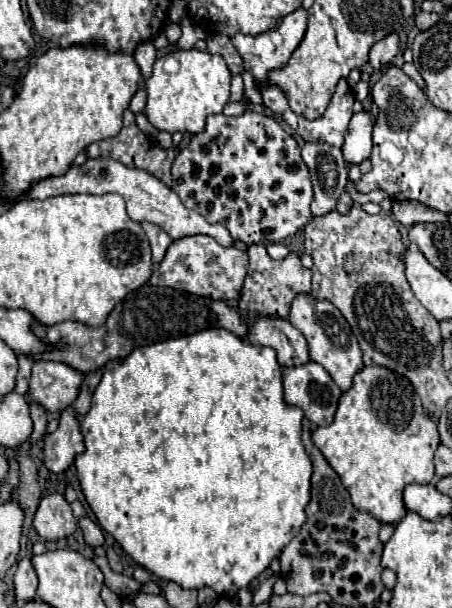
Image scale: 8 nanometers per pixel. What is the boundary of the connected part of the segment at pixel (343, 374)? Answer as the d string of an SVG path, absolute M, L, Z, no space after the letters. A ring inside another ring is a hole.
M299 294L293 304L291 304L291 314L289 314L289 322L305 336L307 344L309 344L309 354L311 360L321 364L333 378L333 382L347 392L351 388L353 376L363 370L363 358L361 358L361 348L359 342L355 338L355 334L351 332L347 320L341 316L341 312L327 300L319 302L313 296L303 296Z

